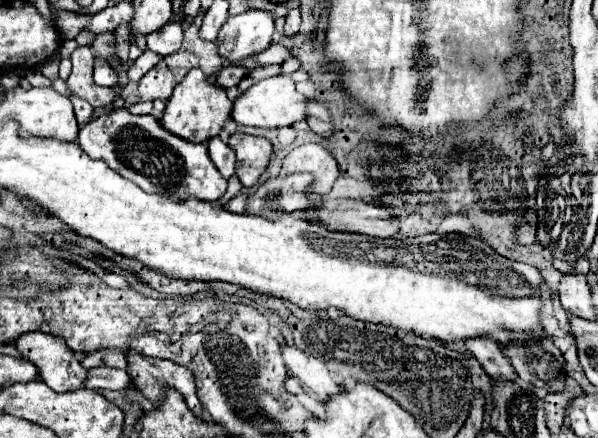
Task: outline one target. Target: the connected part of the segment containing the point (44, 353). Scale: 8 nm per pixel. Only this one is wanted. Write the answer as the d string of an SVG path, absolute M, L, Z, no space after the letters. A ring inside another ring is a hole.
M32 332L16 340L24 360L36 364L42 382L56 392L78 390L84 386L88 370L76 360L74 352L60 336Z

